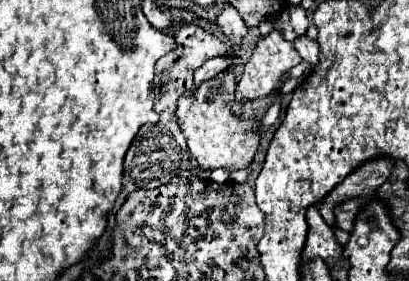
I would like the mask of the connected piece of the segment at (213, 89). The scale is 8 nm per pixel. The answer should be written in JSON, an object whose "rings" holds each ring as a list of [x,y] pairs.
{"rings":[[[225,70],[219,76],[205,80],[201,86],[183,92],[179,98],[179,124],[187,140],[189,154],[199,162],[199,168],[213,170],[213,168],[229,168],[239,170],[251,164],[253,154],[259,144],[259,126],[253,122],[245,122],[241,116],[231,112],[235,92],[235,76]]]}

